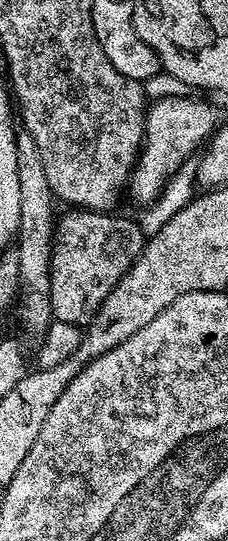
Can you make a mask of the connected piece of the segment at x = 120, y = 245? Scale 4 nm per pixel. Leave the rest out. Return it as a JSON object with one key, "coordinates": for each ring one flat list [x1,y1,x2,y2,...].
{"coordinates":[[84,209,66,210,66,215,56,220,53,233,53,256,49,258,49,304,53,310,54,320,76,325,88,324,94,313,101,308,107,293,131,269,145,247,147,236,131,218,124,219,118,213,104,211,86,211]]}

